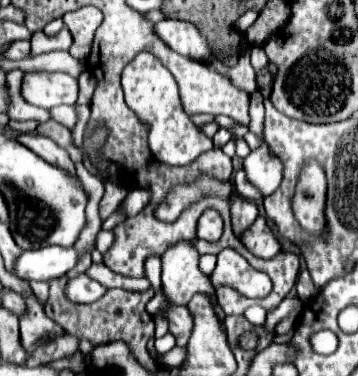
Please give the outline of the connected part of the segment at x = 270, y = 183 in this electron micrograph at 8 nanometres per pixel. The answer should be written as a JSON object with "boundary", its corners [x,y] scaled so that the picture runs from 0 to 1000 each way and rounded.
{"boundary":[[[732,367],[732,383],[682,426],[682,452],[693,463],[693,479],[721,495],[737,521],[749,521],[782,495],[793,441],[771,426],[771,415],[760,415],[749,383]]]}

